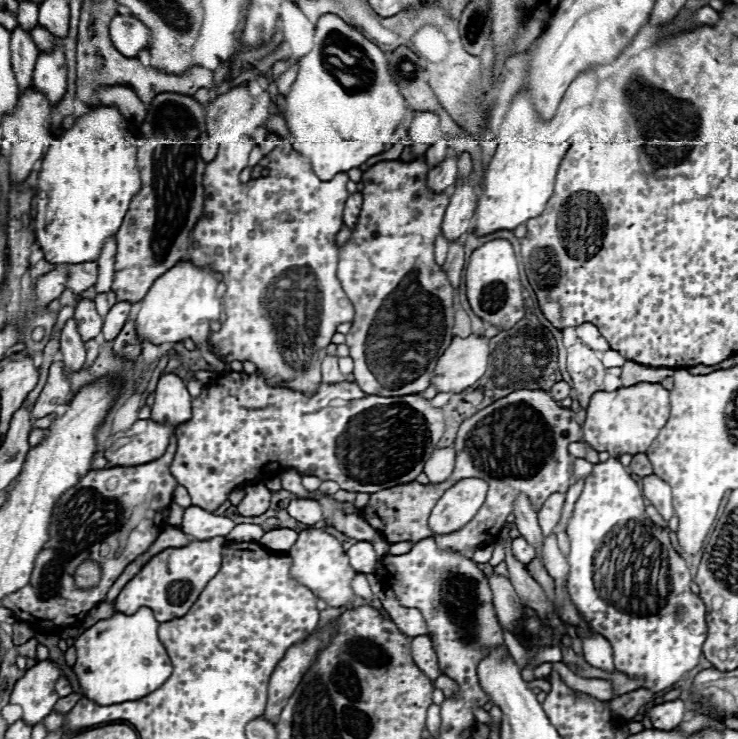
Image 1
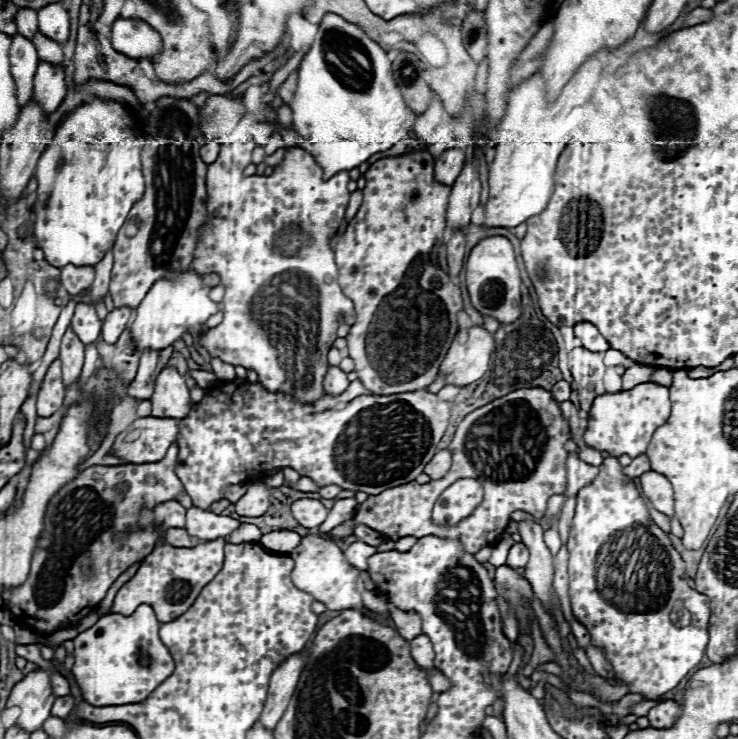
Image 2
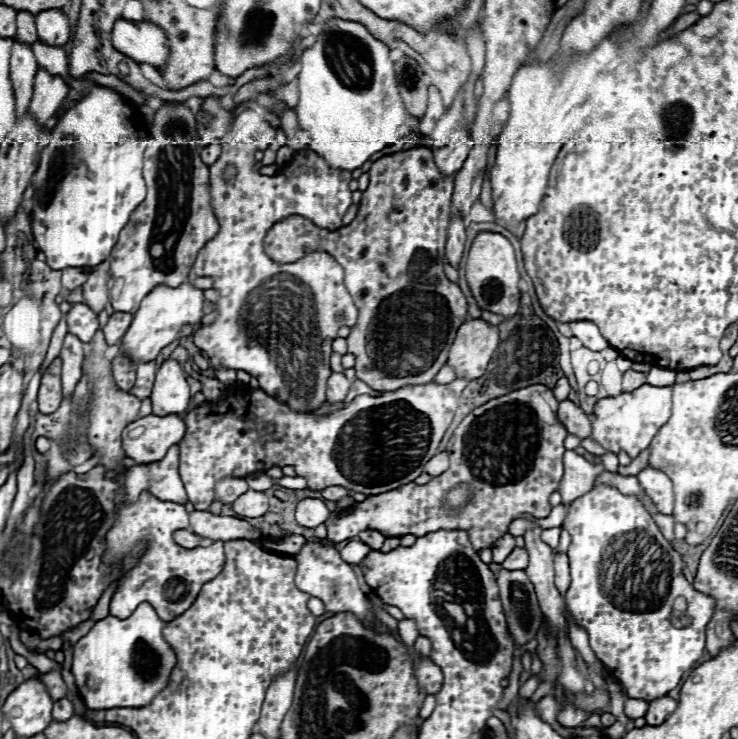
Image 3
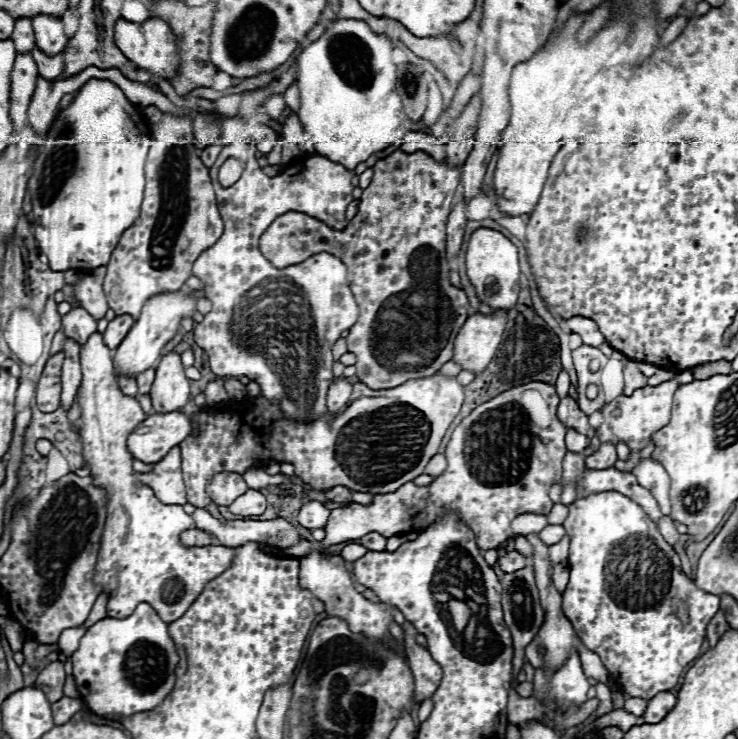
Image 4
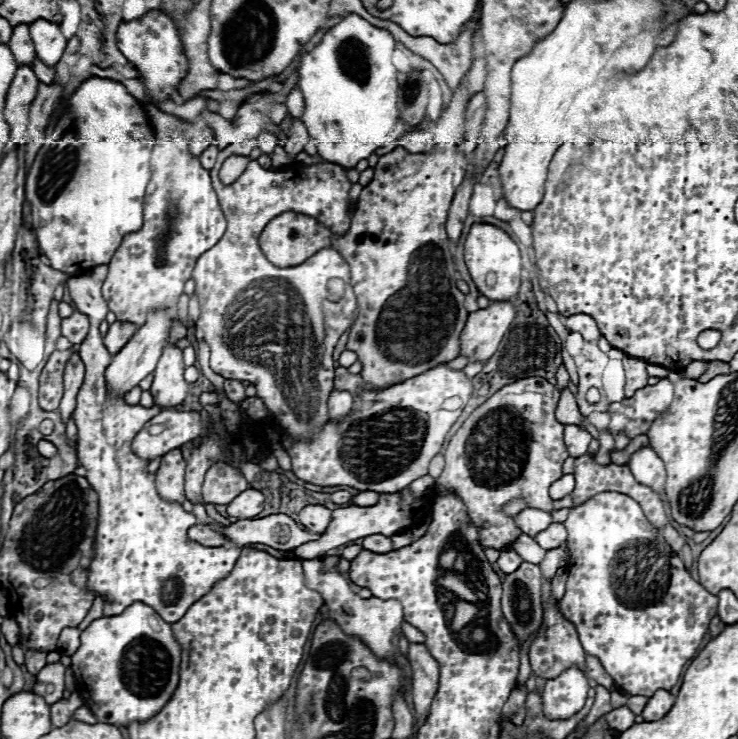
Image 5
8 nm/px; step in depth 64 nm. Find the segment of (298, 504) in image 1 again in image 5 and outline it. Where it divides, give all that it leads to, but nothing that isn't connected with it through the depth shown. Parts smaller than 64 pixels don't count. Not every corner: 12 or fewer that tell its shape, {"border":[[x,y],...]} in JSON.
{"border":[[322,504],[300,510],[300,522],[308,532],[322,534],[332,510]]}

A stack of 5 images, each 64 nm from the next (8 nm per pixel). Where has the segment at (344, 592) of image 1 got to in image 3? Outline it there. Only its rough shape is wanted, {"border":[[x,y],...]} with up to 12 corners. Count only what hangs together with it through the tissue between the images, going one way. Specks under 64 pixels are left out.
{"border":[[308,540],[296,586],[330,612],[374,628],[356,572],[332,544]]}

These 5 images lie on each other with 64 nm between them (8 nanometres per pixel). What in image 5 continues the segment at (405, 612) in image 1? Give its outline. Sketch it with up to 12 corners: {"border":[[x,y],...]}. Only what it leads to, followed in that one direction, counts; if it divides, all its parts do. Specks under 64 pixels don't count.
{"border":[[410,644],[416,718],[430,712],[440,666],[424,644]]}

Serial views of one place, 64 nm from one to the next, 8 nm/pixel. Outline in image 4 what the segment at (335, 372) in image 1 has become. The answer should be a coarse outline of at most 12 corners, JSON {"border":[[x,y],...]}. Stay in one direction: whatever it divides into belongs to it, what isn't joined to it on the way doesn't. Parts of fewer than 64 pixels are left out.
{"border":[[334,378],[328,388],[328,410],[332,414],[348,406],[352,384]]}

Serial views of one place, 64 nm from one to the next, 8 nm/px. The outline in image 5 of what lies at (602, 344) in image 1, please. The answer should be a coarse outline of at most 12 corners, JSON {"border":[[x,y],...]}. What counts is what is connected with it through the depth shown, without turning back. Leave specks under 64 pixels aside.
{"border":[[588,314],[568,316],[570,332],[580,332],[584,340],[596,342],[602,336]]}

